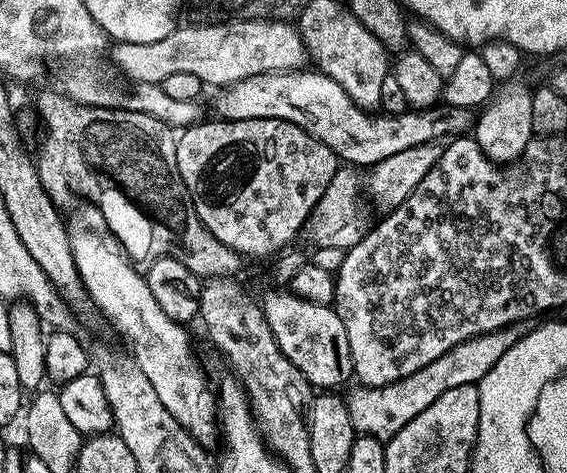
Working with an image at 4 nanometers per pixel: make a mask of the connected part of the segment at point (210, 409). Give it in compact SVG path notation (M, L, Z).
M82 204L78 213L67 217L69 230L69 250L73 253L73 262L85 285L85 291L90 302L97 304L97 309L110 321L111 324L121 327L121 337L126 341L128 352L137 361L138 367L147 375L151 387L159 394L163 407L175 415L175 419L188 429L189 434L198 442L206 443L219 433L219 401L209 389L205 389L205 377L193 366L193 349L189 346L189 337L182 324L163 315L163 307L155 303L155 295L151 295L151 287L146 283L144 276L132 269L130 258L123 252L118 240L107 228L104 213L94 205Z

